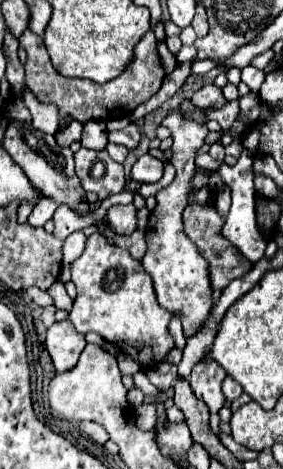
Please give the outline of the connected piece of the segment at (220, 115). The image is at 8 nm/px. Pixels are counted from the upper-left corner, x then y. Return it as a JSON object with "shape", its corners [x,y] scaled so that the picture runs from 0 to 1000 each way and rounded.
{"shape":[[[799,217],[784,230],[770,230],[770,235],[721,235],[731,243],[731,249],[746,256],[770,256],[770,264],[784,269],[784,277],[806,277],[813,269],[820,269],[820,260],[834,256],[834,247],[841,247],[841,239],[848,239],[848,222],[841,217]]]}

